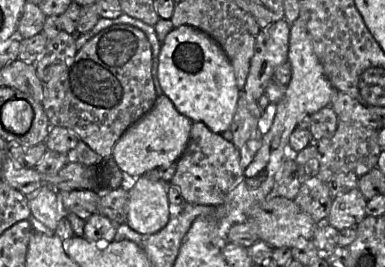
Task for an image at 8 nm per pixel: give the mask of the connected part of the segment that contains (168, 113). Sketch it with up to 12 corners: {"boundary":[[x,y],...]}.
{"boundary":[[167,96],[129,127],[112,158],[127,178],[167,168],[192,123]]}

